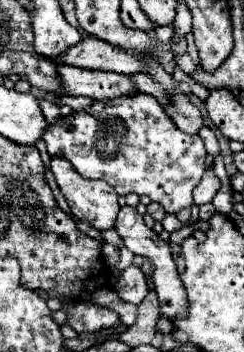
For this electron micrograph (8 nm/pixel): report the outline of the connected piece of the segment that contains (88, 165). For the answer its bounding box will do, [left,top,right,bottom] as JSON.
[43,92,205,212]

